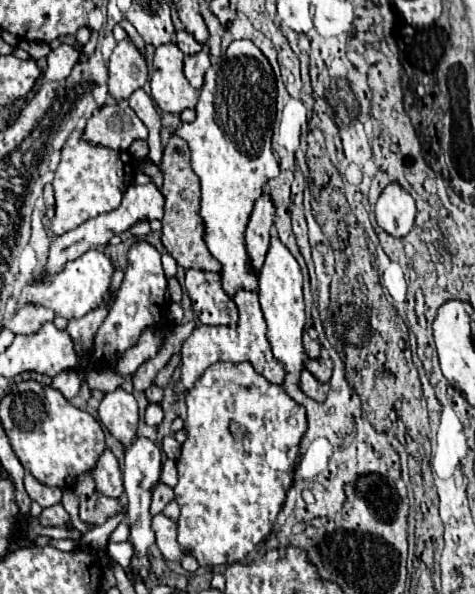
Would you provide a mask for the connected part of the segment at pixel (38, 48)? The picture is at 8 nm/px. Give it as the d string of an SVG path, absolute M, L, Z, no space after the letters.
M19 41L19 45L21 45L31 57L35 57L35 59L41 59L41 57L45 57L45 55L51 51L47 43L25 43L25 41Z

